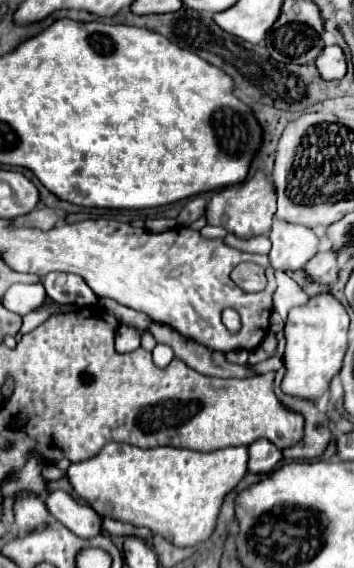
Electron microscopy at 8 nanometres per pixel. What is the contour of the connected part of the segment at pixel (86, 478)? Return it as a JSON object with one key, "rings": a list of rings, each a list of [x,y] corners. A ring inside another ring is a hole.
{"rings":[[[111,442],[97,456],[71,464],[67,478],[75,494],[99,516],[149,528],[183,548],[211,536],[225,494],[239,484],[245,472],[247,446],[193,452],[173,446],[139,450],[131,444]]]}

